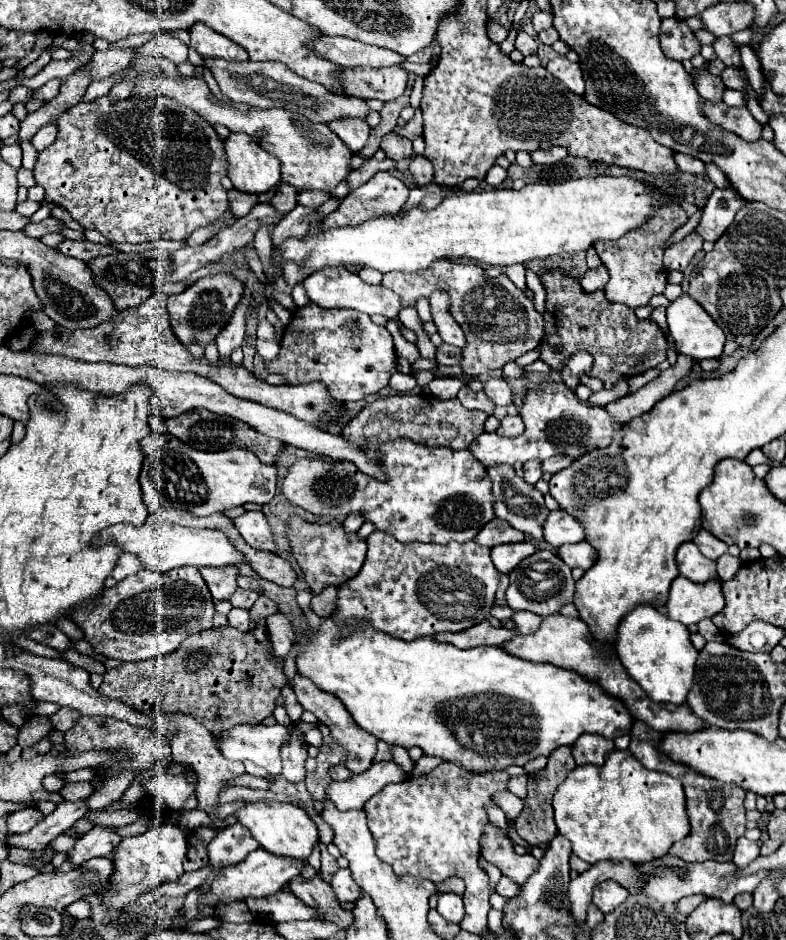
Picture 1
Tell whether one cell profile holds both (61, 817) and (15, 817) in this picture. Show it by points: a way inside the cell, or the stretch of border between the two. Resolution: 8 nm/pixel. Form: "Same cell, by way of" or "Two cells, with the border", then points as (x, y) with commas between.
Two cells, with the border (9, 835), (20, 835), (28, 833), (29, 831), (32, 831), (32, 828), (35, 828), (36, 824), (39, 824), (45, 817)

